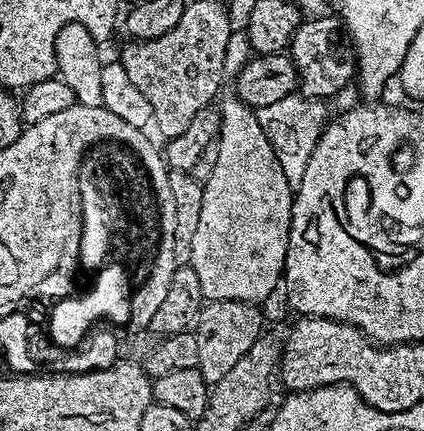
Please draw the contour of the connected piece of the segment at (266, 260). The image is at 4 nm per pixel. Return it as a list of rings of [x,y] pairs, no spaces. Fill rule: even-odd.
[[[230,95],[224,102],[219,102],[220,110],[220,136],[218,138],[218,161],[214,164],[214,171],[211,171],[208,181],[203,182],[204,194],[202,195],[202,215],[198,215],[198,223],[190,233],[190,264],[194,271],[198,271],[198,283],[202,283],[202,291],[208,301],[251,301],[253,303],[263,302],[263,297],[271,295],[282,281],[284,271],[284,260],[288,250],[288,232],[292,226],[292,199],[294,196],[293,186],[289,185],[286,175],[282,173],[282,167],[276,158],[274,147],[262,131],[262,123],[258,123],[255,112],[236,95]]]

